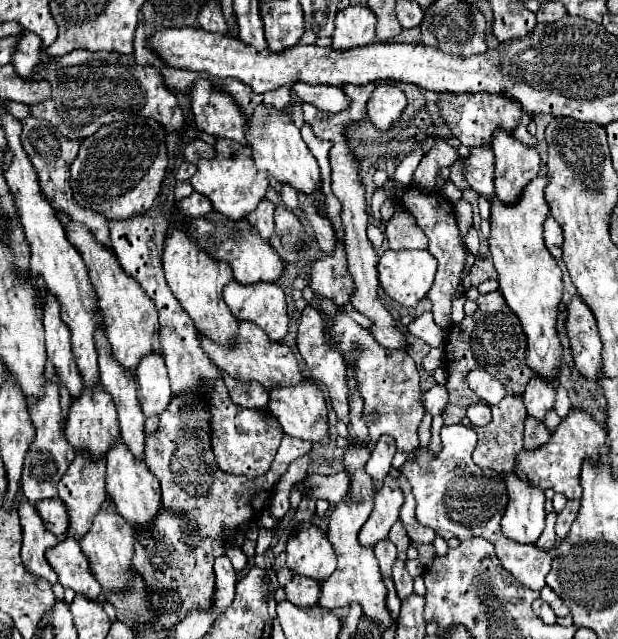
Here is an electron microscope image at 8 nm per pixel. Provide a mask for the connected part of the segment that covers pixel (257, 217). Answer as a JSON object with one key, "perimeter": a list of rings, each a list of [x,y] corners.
{"perimeter":[[[262,200],[262,204],[258,204],[258,208],[254,212],[250,212],[250,216],[246,216],[246,220],[260,232],[260,236],[264,240],[270,238],[270,234],[274,232],[274,208],[276,204],[272,204],[270,200]]]}

